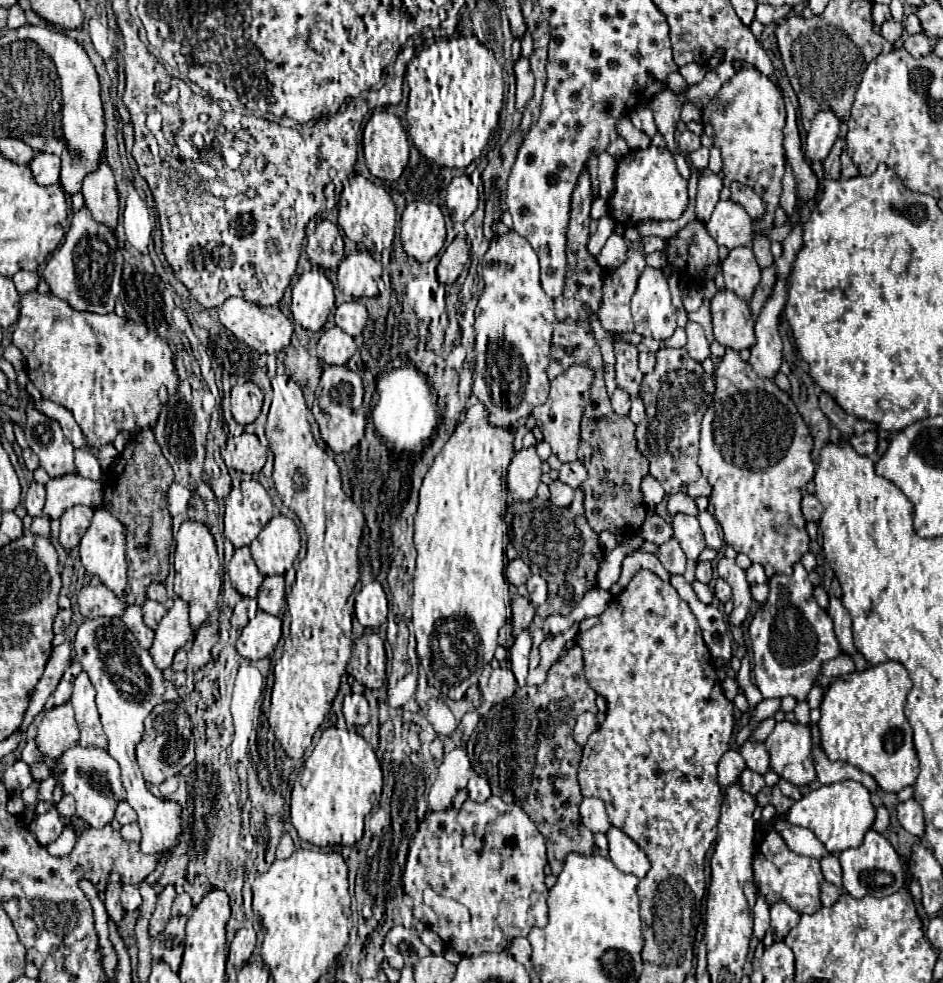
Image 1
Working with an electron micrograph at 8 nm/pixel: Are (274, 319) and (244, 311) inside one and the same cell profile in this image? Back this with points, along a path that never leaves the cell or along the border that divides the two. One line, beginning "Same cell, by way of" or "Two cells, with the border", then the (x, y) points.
Same cell, by way of (259, 318)

